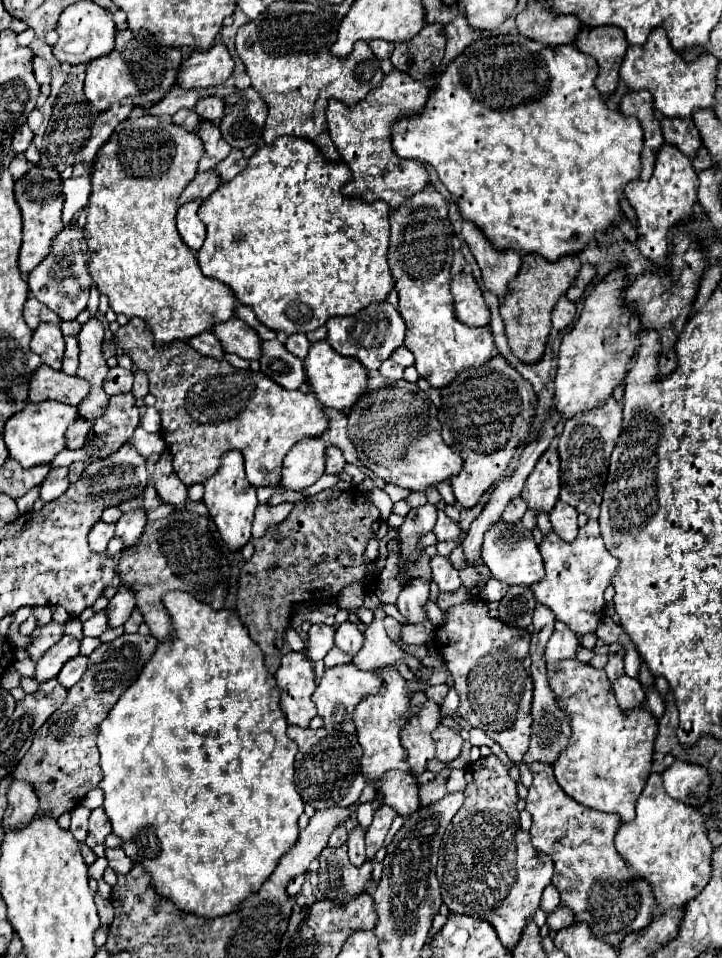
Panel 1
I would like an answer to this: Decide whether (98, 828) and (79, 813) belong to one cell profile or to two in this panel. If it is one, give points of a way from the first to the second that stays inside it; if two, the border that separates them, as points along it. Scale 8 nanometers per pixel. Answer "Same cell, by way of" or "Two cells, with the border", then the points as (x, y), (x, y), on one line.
Two cells, with the border (85, 841), (87, 836), (87, 829), (91, 810)

